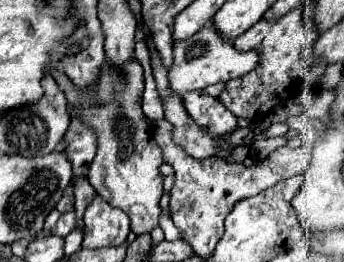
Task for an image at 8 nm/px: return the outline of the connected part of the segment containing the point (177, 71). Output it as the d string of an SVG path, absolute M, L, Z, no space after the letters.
M204 26L194 36L174 42L174 64L168 70L168 80L170 80L170 88L178 96L182 96L184 92L190 92L190 90L202 90L216 82L228 82L228 80L240 78L250 70L254 70L258 62L260 62L260 52L256 50L240 52L214 26Z

